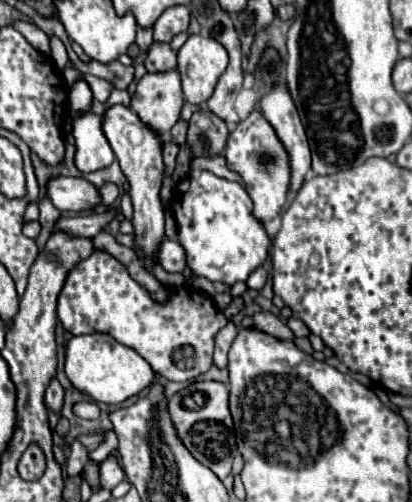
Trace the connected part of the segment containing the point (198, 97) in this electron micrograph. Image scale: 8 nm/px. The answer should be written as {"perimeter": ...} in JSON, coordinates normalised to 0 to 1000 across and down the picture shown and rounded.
{"perimeter":[[[498,66],[464,70],[430,102],[430,118],[449,197],[468,209],[498,205],[551,133],[546,94]]]}

